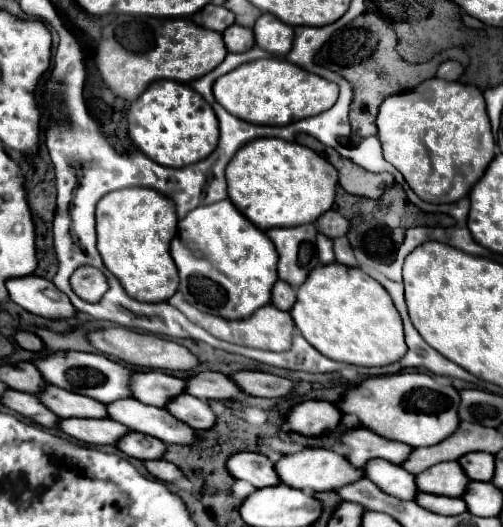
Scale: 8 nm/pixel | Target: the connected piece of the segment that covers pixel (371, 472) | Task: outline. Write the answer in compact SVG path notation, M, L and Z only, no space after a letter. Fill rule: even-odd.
M371 459L367 461L363 471L365 477L371 477L371 481L375 481L375 485L379 485L379 489L383 489L385 493L391 493L391 497L399 497L405 501L415 499L415 475L407 473L403 467L381 459Z

